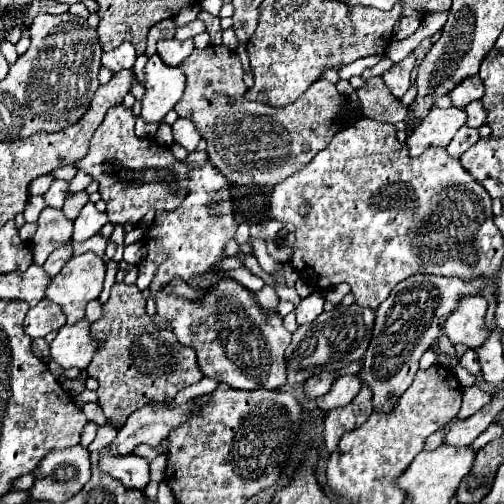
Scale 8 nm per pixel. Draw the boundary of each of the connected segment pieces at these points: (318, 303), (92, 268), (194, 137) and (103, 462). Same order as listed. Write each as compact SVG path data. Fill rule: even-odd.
M312 292L312 296L302 298L302 302L296 306L296 320L298 324L308 324L312 322L318 314L324 310L324 300L318 292Z
M84 252L80 256L70 258L64 268L52 278L46 290L46 298L52 300L54 304L62 306L62 312L66 314L66 324L76 324L84 318L84 308L90 300L96 300L102 292L102 282L104 282L104 272L106 266L104 262L94 254L94 252Z
M178 118L174 124L172 124L172 132L174 132L174 142L180 144L182 148L186 148L188 152L196 150L198 142L200 142L200 132L196 130L196 126L186 120L186 118Z
M102 448L98 458L98 468L122 480L122 484L128 488L144 490L144 486L148 484L148 462L134 454L116 456L116 454L110 454L108 448Z

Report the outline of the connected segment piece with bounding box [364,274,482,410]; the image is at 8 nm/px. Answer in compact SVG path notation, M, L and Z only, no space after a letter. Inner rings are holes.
M416 274L396 284L392 294L376 308L372 342L364 356L364 382L372 388L372 404L376 410L390 410L388 396L400 396L414 380L422 354L434 344L448 314L454 310L462 296L476 296L482 282L470 284L460 278L442 278L430 274Z

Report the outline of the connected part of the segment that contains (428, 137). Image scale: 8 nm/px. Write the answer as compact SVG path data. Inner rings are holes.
M432 108L424 122L418 122L408 140L408 156L420 156L430 146L446 146L452 134L466 124L466 112L462 108Z

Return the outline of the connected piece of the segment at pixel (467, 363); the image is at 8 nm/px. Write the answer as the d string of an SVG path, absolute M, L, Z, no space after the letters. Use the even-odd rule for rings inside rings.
M466 350L466 354L460 358L460 366L466 368L472 376L478 376L480 374L480 364L478 364L478 358L476 358L476 352L474 350Z

